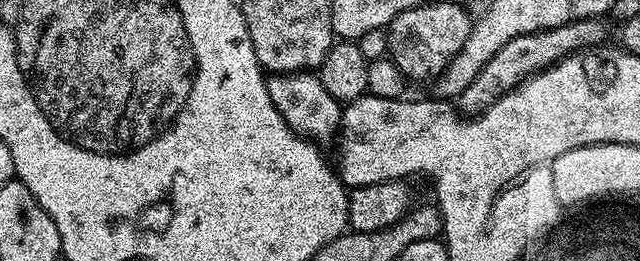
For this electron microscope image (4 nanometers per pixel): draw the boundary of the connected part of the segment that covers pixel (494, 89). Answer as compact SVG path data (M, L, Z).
M604 18L570 21L558 28L542 29L539 32L524 33L509 40L487 61L477 73L457 103L460 110L467 115L476 115L486 111L499 98L516 89L522 82L536 76L544 69L555 65L573 54L600 46L607 35L607 21Z

